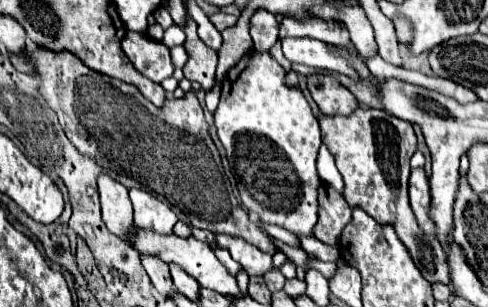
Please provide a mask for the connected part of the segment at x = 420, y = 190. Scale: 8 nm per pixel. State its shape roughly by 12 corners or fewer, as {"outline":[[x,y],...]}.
{"outline":[[424,168],[412,170],[408,192],[412,212],[428,236],[436,224],[428,216],[430,180]]}

